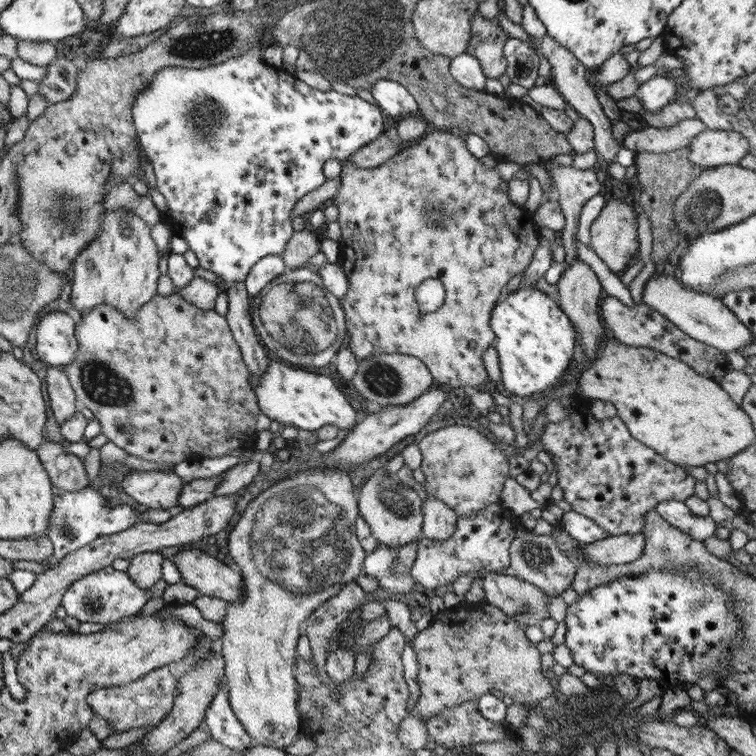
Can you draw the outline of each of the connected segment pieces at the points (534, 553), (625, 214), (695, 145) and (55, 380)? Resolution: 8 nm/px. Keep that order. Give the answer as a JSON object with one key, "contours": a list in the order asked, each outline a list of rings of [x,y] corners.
{"contours":[[[[518,531],[510,543],[509,557],[509,572],[537,586],[549,597],[560,596],[564,590],[571,588],[571,582],[577,571],[575,562],[559,549],[557,542],[550,535]]],[[[610,199],[610,202],[604,205],[603,210],[590,226],[591,248],[596,254],[610,267],[610,270],[616,274],[630,266],[631,261],[638,257],[638,220],[637,209],[630,205],[624,205],[616,202],[616,199]]],[[[706,129],[692,139],[688,158],[697,165],[710,168],[739,165],[750,150],[750,143],[742,133],[726,129]]],[[[48,365],[48,375],[46,375],[46,390],[48,400],[57,423],[62,424],[72,414],[76,414],[78,403],[72,386],[70,385],[67,374],[57,367]]]]}

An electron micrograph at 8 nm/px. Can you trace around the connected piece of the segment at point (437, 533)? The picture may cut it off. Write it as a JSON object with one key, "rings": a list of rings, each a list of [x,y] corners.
{"rings":[[[428,495],[423,503],[422,536],[435,540],[445,541],[455,533],[457,515],[454,510],[444,504],[442,499]]]}

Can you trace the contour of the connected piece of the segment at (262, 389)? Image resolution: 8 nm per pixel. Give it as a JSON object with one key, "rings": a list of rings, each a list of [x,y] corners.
{"rings":[[[268,358],[268,370],[255,387],[255,396],[259,410],[281,426],[317,431],[323,426],[334,425],[350,432],[358,422],[359,413],[354,410],[352,403],[344,397],[334,382],[326,375],[297,370],[297,367]]]}

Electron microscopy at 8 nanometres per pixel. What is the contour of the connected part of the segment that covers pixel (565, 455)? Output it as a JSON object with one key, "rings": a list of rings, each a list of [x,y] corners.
{"rings":[[[580,398],[559,399],[569,417],[558,424],[549,422],[540,437],[545,451],[556,463],[558,484],[564,491],[564,500],[572,507],[576,514],[592,520],[608,536],[620,534],[636,534],[643,530],[646,514],[654,510],[659,502],[667,500],[685,501],[694,495],[695,479],[684,468],[666,460],[652,448],[633,439],[625,422],[618,416],[598,421],[592,415],[589,400]]]}

